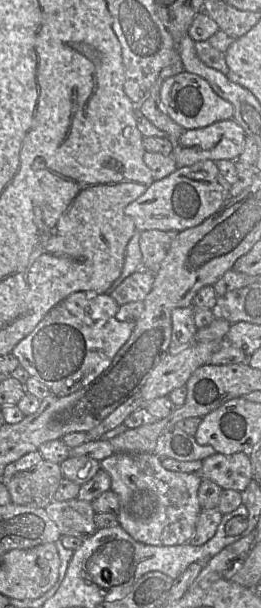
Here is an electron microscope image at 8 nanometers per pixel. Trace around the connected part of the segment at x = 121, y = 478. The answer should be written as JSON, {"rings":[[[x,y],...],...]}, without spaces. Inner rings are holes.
{"rings":[[[114,453],[100,461],[100,469],[110,475],[111,491],[118,497],[119,508],[115,515],[119,526],[134,540],[154,547],[189,543],[201,511],[198,501],[198,489],[202,480],[200,474],[169,471],[154,453]]]}

